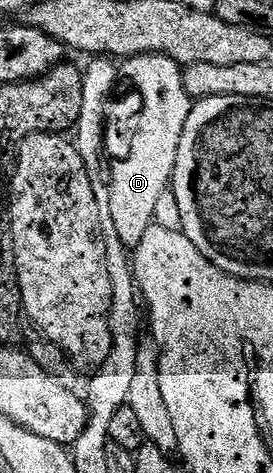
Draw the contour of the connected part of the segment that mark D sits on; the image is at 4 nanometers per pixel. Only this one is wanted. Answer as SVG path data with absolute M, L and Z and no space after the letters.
M142 54L130 56L123 61L122 74L133 77L140 89L143 89L147 111L144 112L143 125L140 127L135 145L131 147L130 156L125 161L113 163L110 168L108 189L110 190L110 218L114 218L114 230L118 230L118 238L129 250L134 250L138 242L146 234L146 230L154 224L154 206L158 206L158 198L163 192L169 191L174 162L178 162L178 146L182 138L182 130L186 130L186 118L190 118L193 101L186 94L184 73L181 65L175 64L170 58L158 54Z

